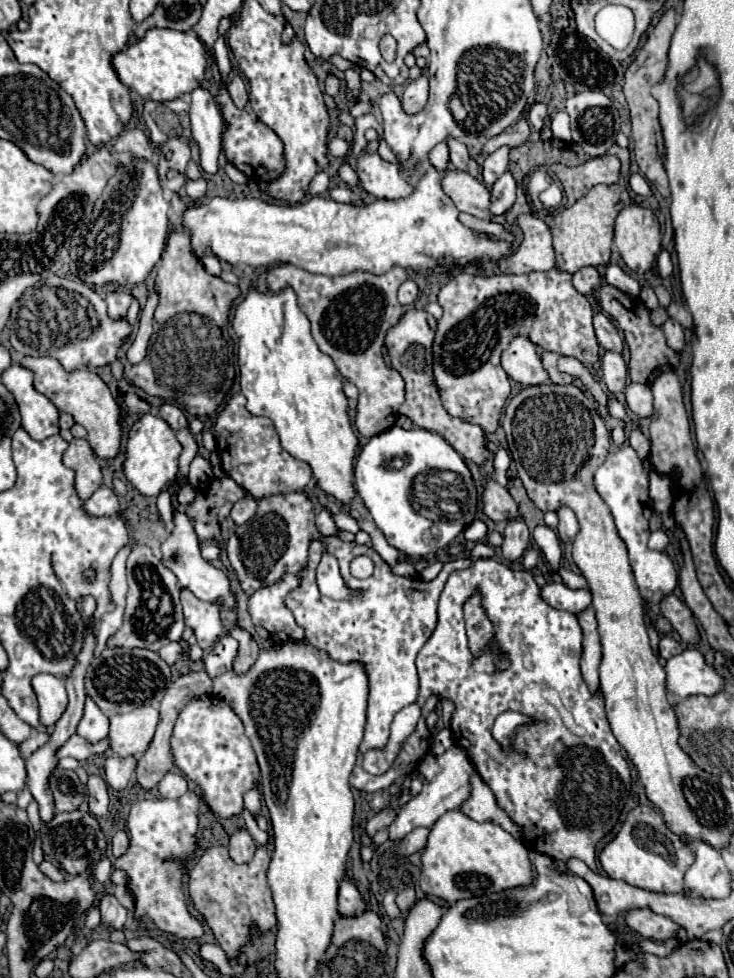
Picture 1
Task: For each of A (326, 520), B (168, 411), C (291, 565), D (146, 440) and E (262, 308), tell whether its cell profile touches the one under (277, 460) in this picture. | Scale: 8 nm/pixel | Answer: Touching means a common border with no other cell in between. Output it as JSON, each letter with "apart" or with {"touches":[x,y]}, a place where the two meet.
{"A":"apart","B":"apart","C":{"touches":[280,494]},"D":"apart","E":{"touches":[276,433]}}

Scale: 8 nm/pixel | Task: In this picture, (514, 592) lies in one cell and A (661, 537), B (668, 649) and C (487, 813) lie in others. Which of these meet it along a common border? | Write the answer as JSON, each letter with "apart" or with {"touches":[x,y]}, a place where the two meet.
{"A":"apart","B":"apart","C":{"touches":[499,806]}}

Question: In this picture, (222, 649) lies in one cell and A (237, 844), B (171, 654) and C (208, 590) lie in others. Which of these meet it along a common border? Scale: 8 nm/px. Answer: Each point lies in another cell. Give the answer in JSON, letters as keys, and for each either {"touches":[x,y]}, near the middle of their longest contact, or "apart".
{"A":"apart","B":"apart","C":"apart"}

